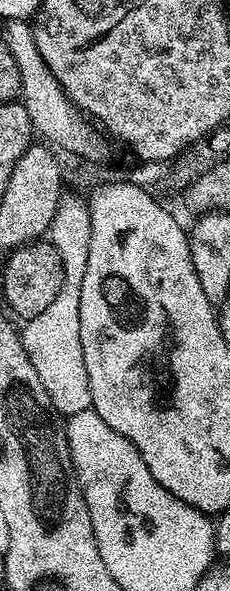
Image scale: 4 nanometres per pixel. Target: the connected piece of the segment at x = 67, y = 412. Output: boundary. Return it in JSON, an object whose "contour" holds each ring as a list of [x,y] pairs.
{"contour":[[[85,265],[63,266],[61,293],[53,297],[43,312],[26,320],[21,327],[25,353],[29,361],[33,361],[33,369],[37,369],[37,377],[41,377],[41,385],[45,385],[45,393],[49,393],[49,401],[53,401],[64,417],[92,410],[91,382],[81,349],[81,281],[85,281]]]}

